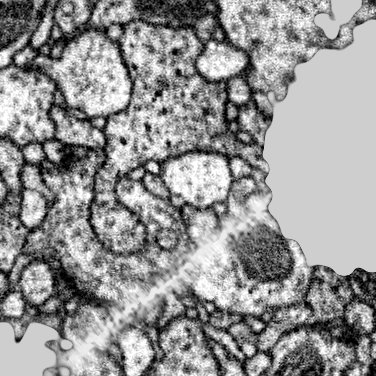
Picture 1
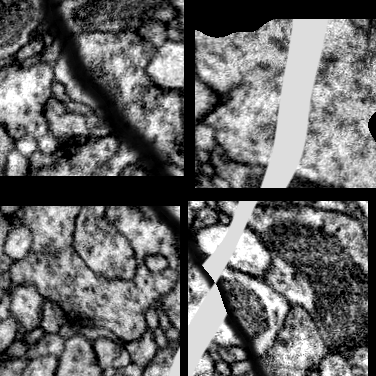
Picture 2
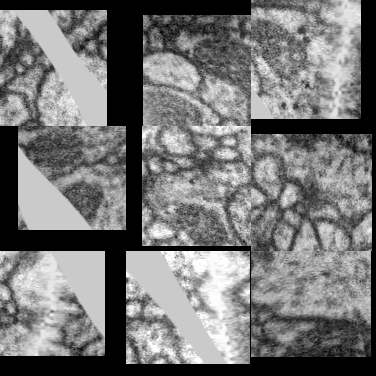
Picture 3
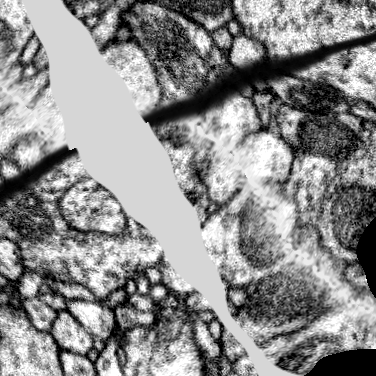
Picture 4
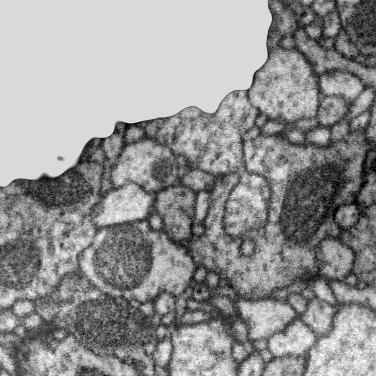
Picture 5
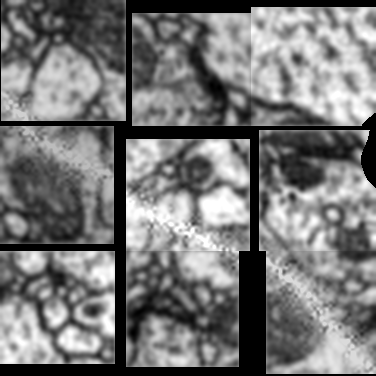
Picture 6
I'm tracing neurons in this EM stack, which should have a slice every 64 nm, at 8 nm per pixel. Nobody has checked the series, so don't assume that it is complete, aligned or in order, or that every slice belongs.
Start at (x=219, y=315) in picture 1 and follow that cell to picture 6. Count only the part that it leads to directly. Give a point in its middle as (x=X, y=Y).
(x=202, y=294)

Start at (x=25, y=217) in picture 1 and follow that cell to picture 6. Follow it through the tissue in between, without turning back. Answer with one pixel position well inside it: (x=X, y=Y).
(x=18, y=227)

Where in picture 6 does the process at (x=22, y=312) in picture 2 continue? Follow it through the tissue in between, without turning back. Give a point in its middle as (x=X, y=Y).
(x=33, y=257)

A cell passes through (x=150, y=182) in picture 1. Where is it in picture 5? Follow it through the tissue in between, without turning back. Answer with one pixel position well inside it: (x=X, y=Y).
(x=198, y=181)

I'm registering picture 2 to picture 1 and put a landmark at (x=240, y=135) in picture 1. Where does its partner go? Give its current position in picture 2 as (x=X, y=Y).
(x=210, y=180)

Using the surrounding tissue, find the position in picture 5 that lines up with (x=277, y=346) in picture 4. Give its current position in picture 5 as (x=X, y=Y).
(x=110, y=361)

